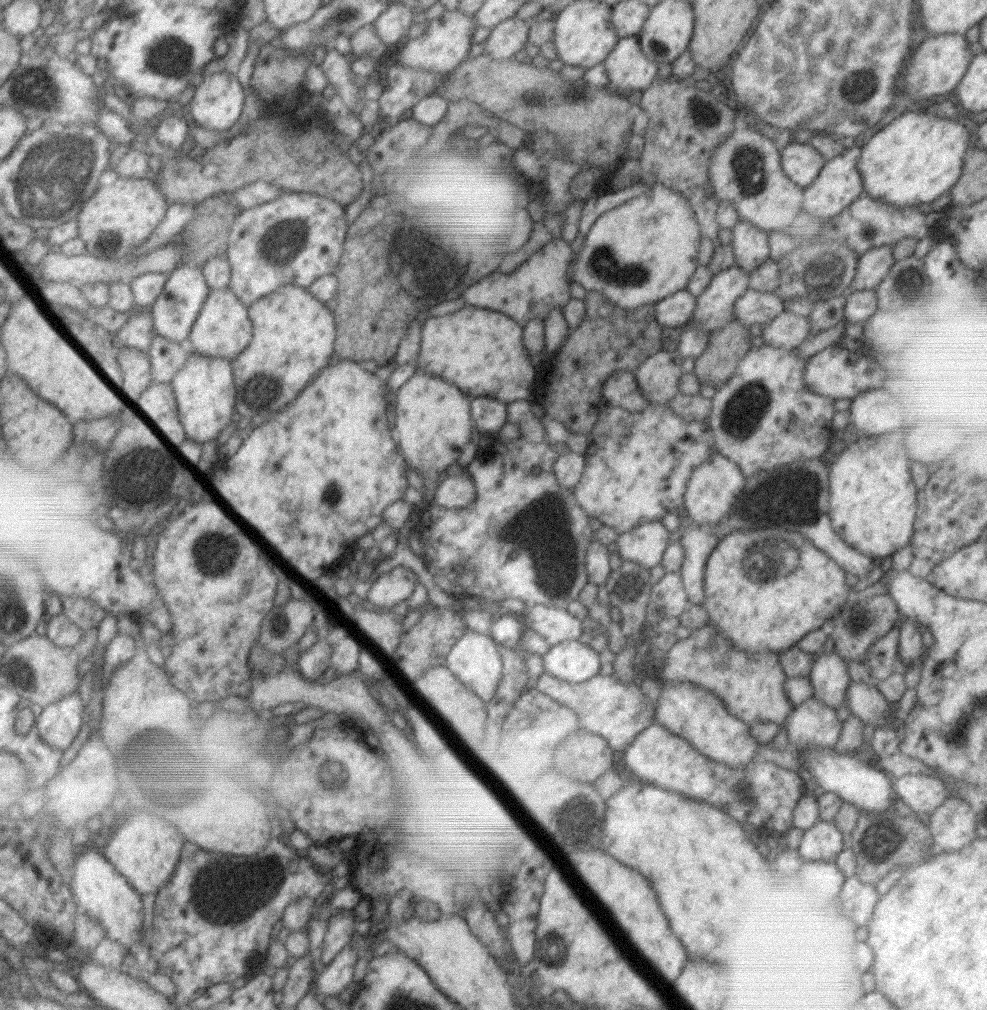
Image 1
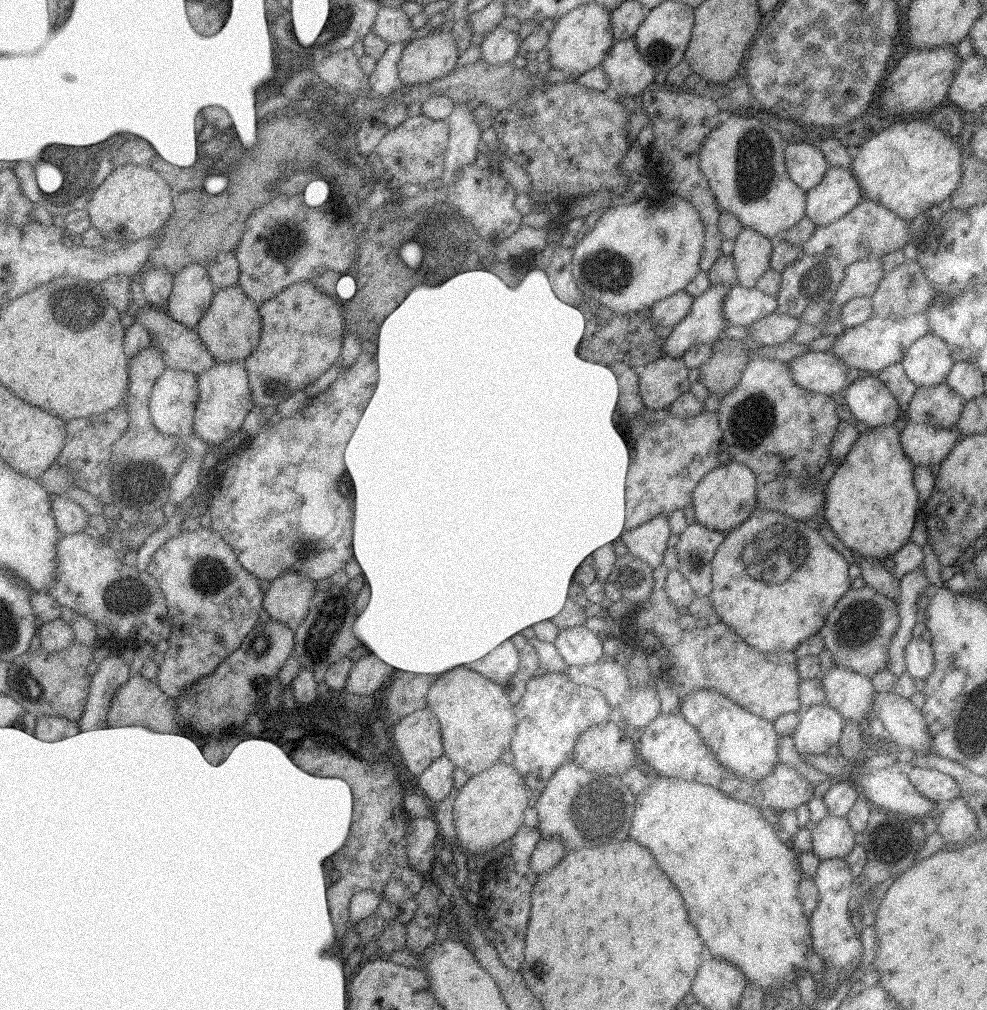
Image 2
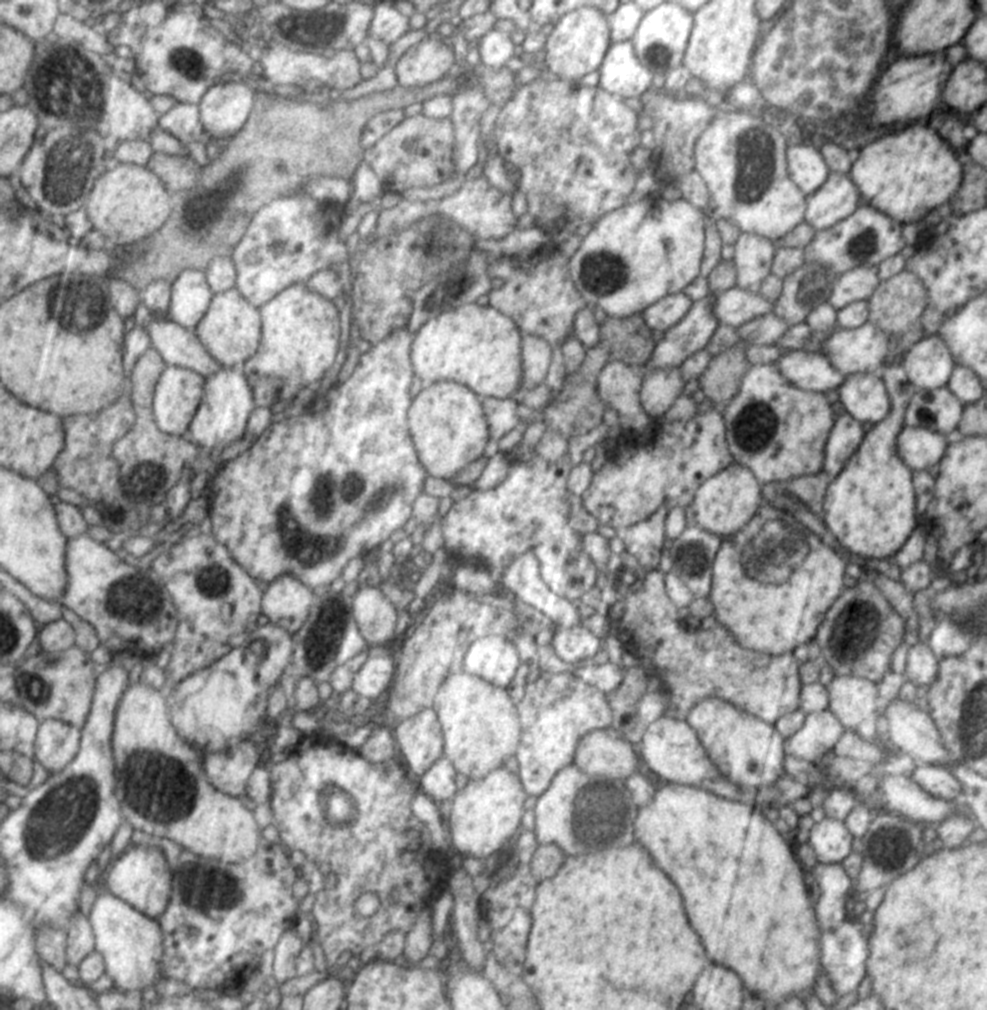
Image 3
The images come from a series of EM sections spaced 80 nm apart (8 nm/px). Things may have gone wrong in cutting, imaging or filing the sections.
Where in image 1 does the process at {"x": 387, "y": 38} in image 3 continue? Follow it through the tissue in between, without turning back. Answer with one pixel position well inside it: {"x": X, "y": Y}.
{"x": 393, "y": 25}

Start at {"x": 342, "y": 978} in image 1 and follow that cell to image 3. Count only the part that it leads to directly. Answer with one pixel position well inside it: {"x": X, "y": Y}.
{"x": 321, "y": 1002}

